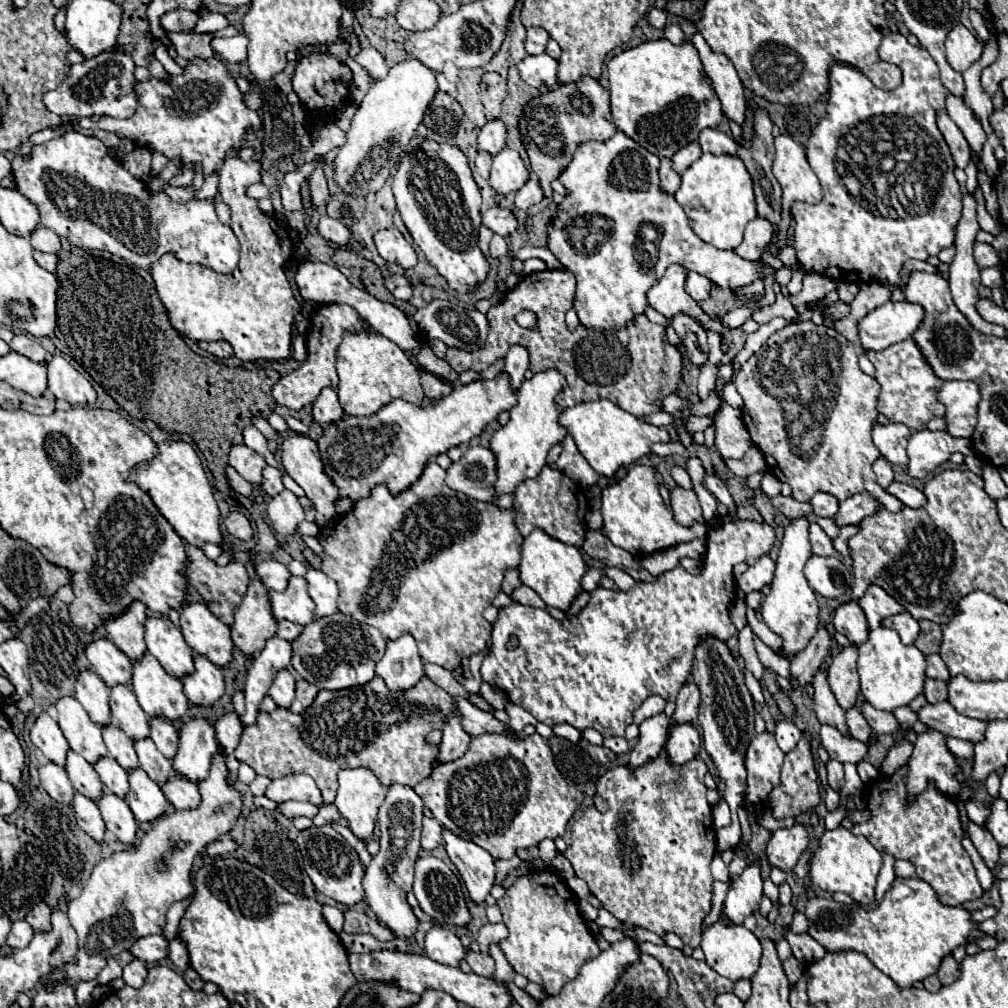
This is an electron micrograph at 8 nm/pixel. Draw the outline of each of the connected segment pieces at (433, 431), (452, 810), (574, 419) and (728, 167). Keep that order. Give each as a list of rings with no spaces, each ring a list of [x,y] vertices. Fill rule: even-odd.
[[[501,373],[493,381],[475,381],[469,385],[457,383],[449,395],[437,399],[435,403],[431,403],[427,407],[413,405],[405,399],[393,399],[391,403],[383,405],[377,413],[373,413],[369,417],[345,415],[343,419],[329,423],[323,429],[323,435],[317,439],[325,475],[339,489],[339,499],[349,497],[357,503],[361,499],[367,499],[379,483],[387,483],[387,489],[391,491],[391,495],[399,495],[399,493],[407,491],[421,477],[421,473],[427,467],[431,457],[447,453],[455,445],[471,443],[471,439],[481,435],[481,431],[485,429],[487,423],[495,421],[501,411],[507,411],[513,405],[515,405],[515,391],[509,389],[509,377],[505,377],[505,373]]]
[[[509,731],[471,737],[471,745],[463,757],[451,763],[441,763],[429,779],[415,787],[415,791],[443,827],[463,839],[473,841],[497,859],[513,857],[517,849],[537,845],[545,837],[561,837],[567,821],[583,801],[583,793],[569,787],[563,775],[557,771],[551,749],[541,735],[535,733],[523,739],[517,735],[513,737]]]
[[[605,399],[581,403],[581,405],[575,405],[575,407],[561,411],[559,423],[573,437],[579,453],[587,459],[587,463],[599,475],[605,475],[605,477],[613,477],[619,467],[639,461],[639,457],[649,453],[651,443],[657,443],[657,441],[665,443],[671,439],[671,435],[665,429],[645,425],[637,417],[633,417],[631,413],[617,409],[611,401],[605,401]]]
[[[705,153],[681,177],[681,187],[675,193],[677,203],[685,211],[693,233],[705,243],[721,251],[733,251],[743,239],[745,225],[757,217],[753,183],[739,157],[717,157]]]

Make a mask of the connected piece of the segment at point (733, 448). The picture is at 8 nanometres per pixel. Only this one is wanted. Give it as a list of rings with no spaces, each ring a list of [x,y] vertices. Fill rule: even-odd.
[[[723,405],[723,409],[715,415],[715,447],[723,459],[741,459],[753,447],[741,411]]]

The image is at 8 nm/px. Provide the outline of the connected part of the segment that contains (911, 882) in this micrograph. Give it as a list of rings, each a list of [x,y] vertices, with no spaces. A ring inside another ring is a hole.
[[[911,877],[901,879],[911,893],[903,899],[893,899],[891,891],[885,893],[881,903],[871,909],[859,903],[845,905],[835,899],[811,897],[805,901],[805,917],[809,921],[807,935],[825,947],[829,953],[863,953],[881,973],[893,979],[901,989],[911,987],[915,981],[923,981],[939,969],[939,963],[955,947],[965,945],[969,937],[981,937],[975,929],[971,913],[963,907],[941,905],[929,883]]]

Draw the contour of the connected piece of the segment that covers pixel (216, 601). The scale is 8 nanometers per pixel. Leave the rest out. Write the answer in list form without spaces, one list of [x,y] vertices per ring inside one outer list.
[[[183,539],[183,545],[185,545],[185,553],[187,553],[187,563],[189,563],[189,567],[183,571],[183,577],[205,599],[211,613],[217,615],[227,625],[231,625],[233,623],[233,613],[241,605],[241,601],[243,601],[245,593],[247,593],[247,587],[251,585],[251,579],[249,579],[249,573],[247,573],[245,565],[235,561],[235,559],[229,561],[227,565],[217,565],[215,561],[207,559],[207,555],[199,547],[191,545],[189,541]]]

